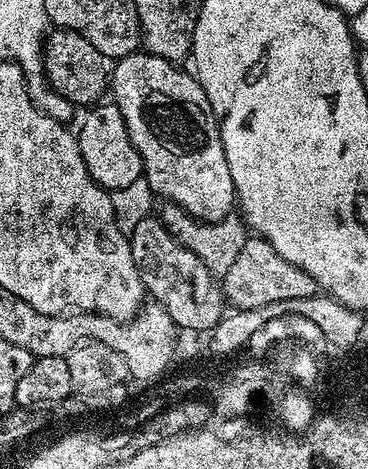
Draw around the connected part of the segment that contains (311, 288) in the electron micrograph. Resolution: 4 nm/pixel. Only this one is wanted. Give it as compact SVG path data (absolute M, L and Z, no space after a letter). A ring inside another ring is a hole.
M251 235L236 257L236 262L228 269L228 274L221 277L220 287L222 295L227 301L230 300L239 312L251 312L257 308L273 309L280 302L292 302L293 300L307 301L319 295L320 289L317 282L308 278L304 270L292 266L261 236Z

